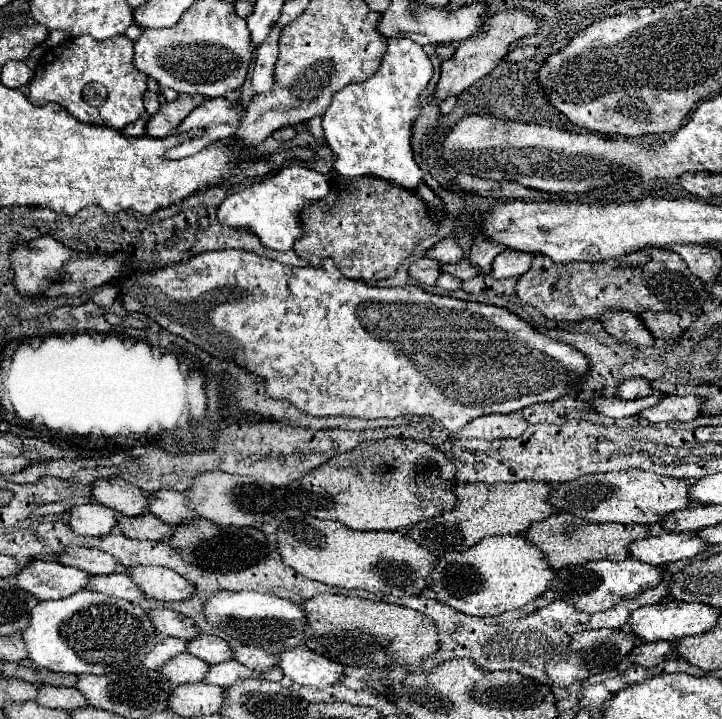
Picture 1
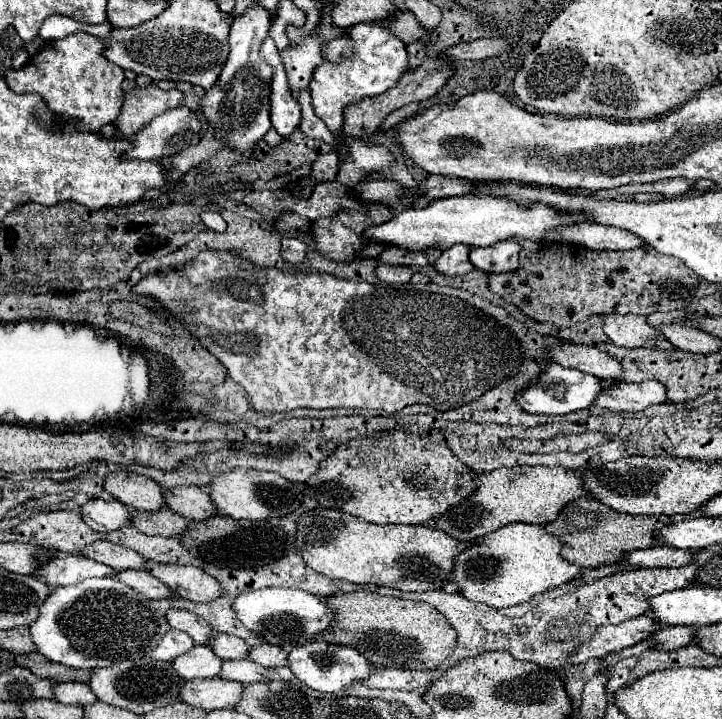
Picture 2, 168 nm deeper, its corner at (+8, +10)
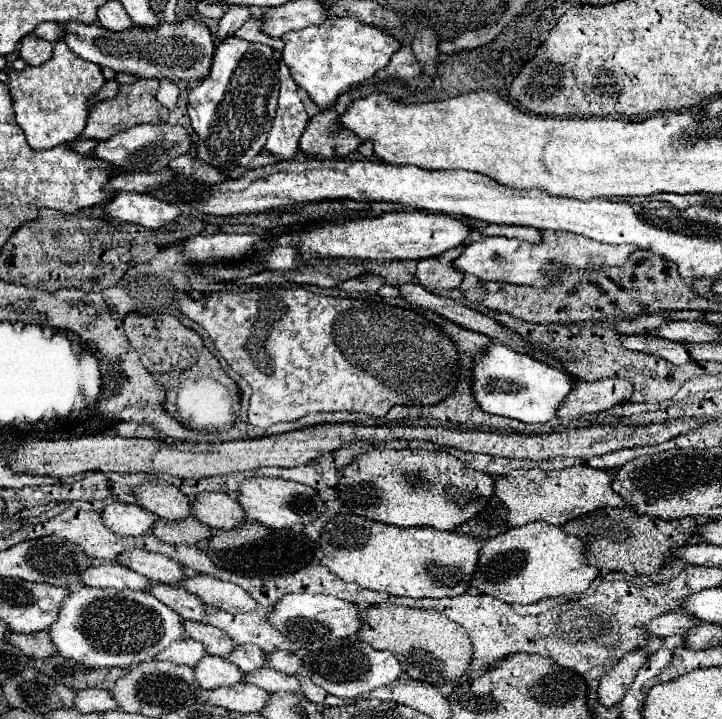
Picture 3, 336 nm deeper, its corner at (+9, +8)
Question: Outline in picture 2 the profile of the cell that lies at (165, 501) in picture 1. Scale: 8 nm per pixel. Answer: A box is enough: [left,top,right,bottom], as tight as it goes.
[167,486,217,522]

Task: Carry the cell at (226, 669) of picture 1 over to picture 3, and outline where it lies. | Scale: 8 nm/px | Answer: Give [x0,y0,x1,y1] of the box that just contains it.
[244,668,300,692]

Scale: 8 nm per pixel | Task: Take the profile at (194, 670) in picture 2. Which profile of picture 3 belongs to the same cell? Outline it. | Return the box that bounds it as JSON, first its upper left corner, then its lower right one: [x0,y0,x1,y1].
[194,654,242,688]

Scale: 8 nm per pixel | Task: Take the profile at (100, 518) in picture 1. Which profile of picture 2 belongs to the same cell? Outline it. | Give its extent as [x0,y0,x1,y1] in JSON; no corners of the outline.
[81,498,131,532]

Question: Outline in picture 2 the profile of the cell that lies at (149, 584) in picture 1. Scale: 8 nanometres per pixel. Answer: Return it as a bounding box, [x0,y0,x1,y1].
[151,564,223,602]

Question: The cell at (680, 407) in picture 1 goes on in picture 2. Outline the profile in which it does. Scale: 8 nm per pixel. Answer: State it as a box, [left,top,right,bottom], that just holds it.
[593,380,665,412]

